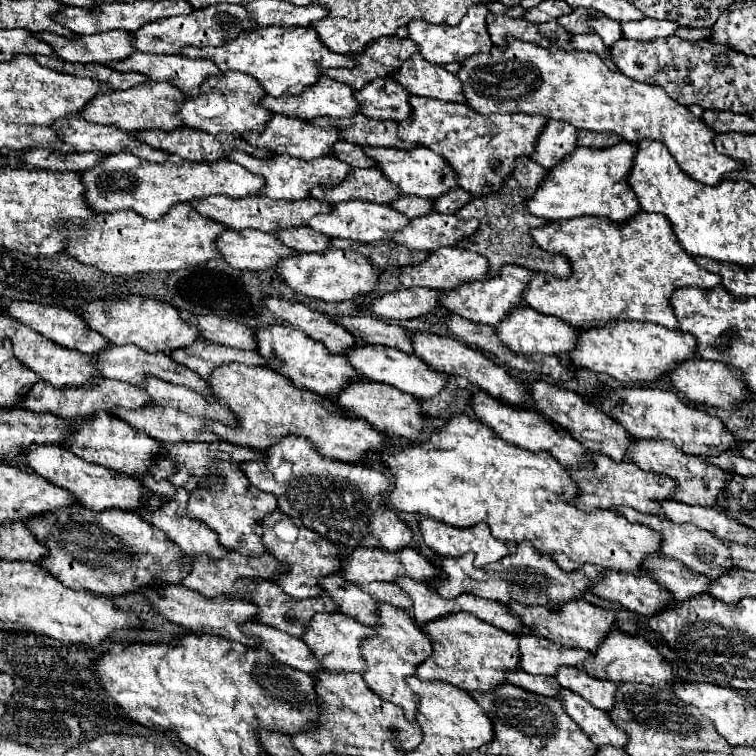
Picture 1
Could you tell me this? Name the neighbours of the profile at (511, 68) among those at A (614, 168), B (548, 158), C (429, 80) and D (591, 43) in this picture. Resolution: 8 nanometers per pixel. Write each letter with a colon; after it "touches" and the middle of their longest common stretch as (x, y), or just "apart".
A: touches (629, 142)
B: touches (564, 121)
C: touches (463, 87)
D: touches (592, 52)

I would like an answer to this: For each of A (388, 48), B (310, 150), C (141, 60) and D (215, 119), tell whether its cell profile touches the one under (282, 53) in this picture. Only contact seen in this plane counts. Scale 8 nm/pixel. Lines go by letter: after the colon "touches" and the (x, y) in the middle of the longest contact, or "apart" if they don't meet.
A: touches (343, 67)
B: apart
C: touches (205, 58)
D: touches (252, 76)

